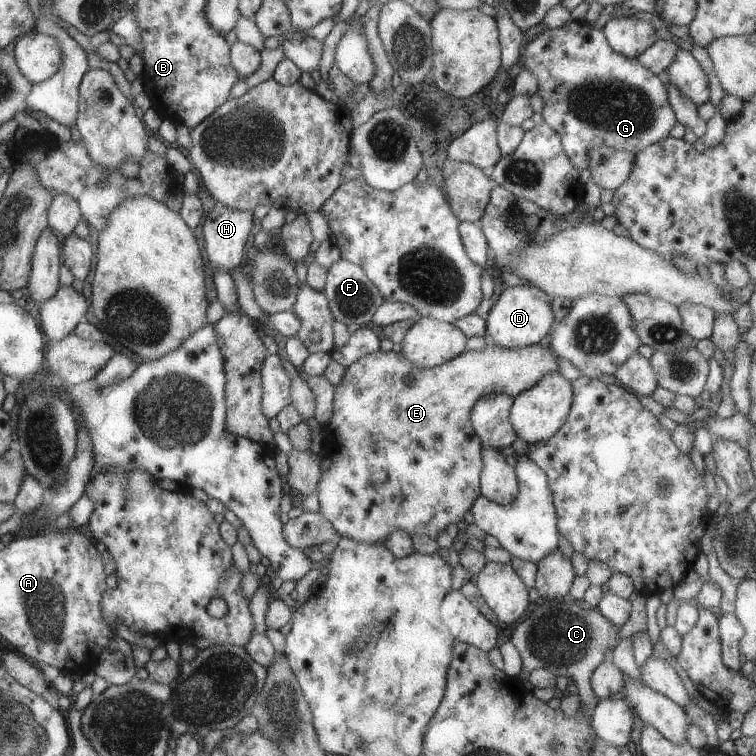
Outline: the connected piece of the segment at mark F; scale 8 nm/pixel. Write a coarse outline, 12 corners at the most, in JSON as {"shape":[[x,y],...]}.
{"shape":[[342,258],[323,293],[350,330],[386,301],[361,266]]}

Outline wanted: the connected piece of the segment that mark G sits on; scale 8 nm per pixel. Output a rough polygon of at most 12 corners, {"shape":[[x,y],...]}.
{"shape":[[570,19],[523,46],[580,172],[677,116],[659,76]]}

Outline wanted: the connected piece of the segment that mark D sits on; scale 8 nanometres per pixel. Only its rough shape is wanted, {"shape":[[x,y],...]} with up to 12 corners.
{"shape":[[532,285],[504,290],[486,316],[507,349],[553,332],[554,297]]}

